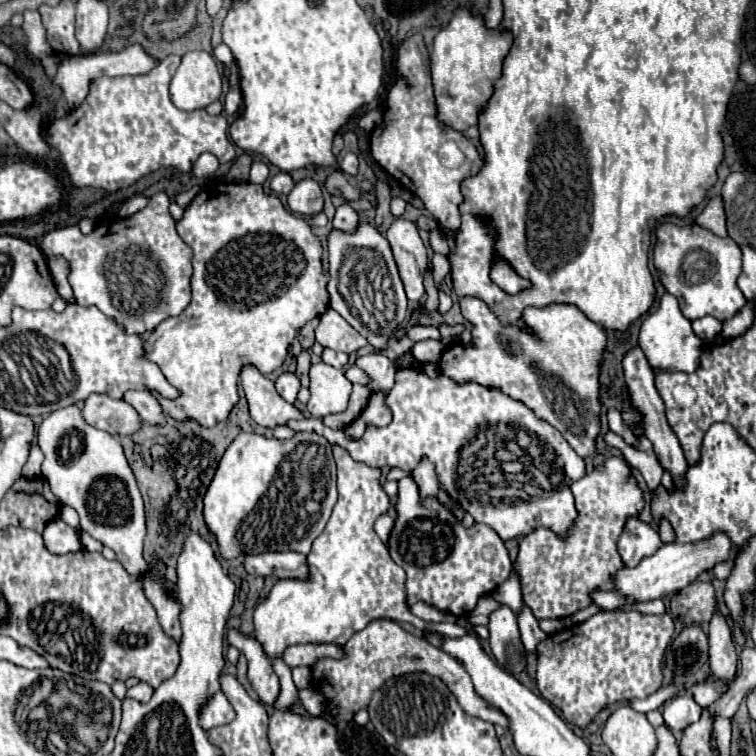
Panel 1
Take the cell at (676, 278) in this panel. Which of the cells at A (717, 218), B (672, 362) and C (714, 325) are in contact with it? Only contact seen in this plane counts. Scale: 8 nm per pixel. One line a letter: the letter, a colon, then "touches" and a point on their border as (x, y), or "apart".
A: touches (709, 230)
B: touches (678, 304)
C: touches (708, 315)

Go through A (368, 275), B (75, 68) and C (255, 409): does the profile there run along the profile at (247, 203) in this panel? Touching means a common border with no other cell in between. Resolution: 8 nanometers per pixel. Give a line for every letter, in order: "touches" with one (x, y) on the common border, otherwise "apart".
A: touches (327, 288)
B: apart
C: touches (241, 370)

